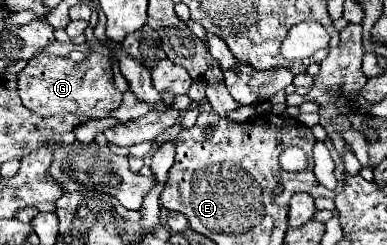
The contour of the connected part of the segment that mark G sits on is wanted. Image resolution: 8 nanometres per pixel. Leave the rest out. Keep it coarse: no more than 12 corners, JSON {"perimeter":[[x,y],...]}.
{"perimeter":[[41,52],[17,74],[39,116],[105,118],[123,100],[109,56]]}

